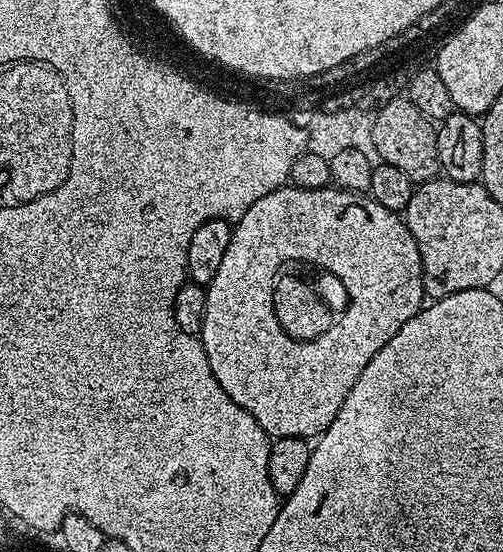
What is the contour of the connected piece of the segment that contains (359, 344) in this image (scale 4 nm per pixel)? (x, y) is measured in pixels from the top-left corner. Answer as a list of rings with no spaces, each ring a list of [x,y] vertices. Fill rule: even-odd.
[[[331,184],[316,190],[303,190],[300,186],[284,185],[279,190],[269,192],[269,196],[261,196],[261,200],[257,200],[253,204],[253,208],[249,208],[234,223],[229,248],[225,248],[225,257],[217,268],[217,276],[213,276],[213,280],[205,289],[207,299],[205,300],[201,341],[205,348],[205,356],[209,360],[209,368],[213,368],[213,376],[217,376],[217,384],[221,384],[221,388],[225,388],[225,392],[229,392],[229,400],[233,400],[233,404],[241,404],[241,408],[245,408],[245,412],[249,412],[249,416],[253,416],[253,420],[257,420],[257,424],[261,424],[261,428],[272,440],[277,438],[315,440],[320,434],[324,434],[329,428],[329,424],[333,424],[337,412],[341,412],[341,404],[345,404],[345,396],[349,396],[353,384],[357,384],[357,376],[361,376],[361,372],[365,372],[365,364],[369,364],[369,360],[373,360],[373,356],[377,356],[377,352],[381,352],[381,348],[385,348],[385,344],[389,344],[389,340],[393,340],[393,336],[397,336],[397,332],[401,332],[401,324],[408,322],[425,302],[421,252],[417,252],[417,242],[413,240],[406,221],[396,211],[386,210],[384,206],[374,202],[367,194],[354,194],[348,190],[340,190]],[[290,262],[312,262],[313,265],[320,266],[318,268],[320,271],[332,273],[333,276],[337,276],[337,279],[341,280],[341,283],[345,284],[348,304],[338,315],[337,328],[330,331],[331,342],[327,342],[328,340],[301,342],[288,336],[282,330],[281,324],[277,322],[273,302],[275,281],[279,278],[281,271],[287,268],[282,268],[282,266],[287,266]]]

